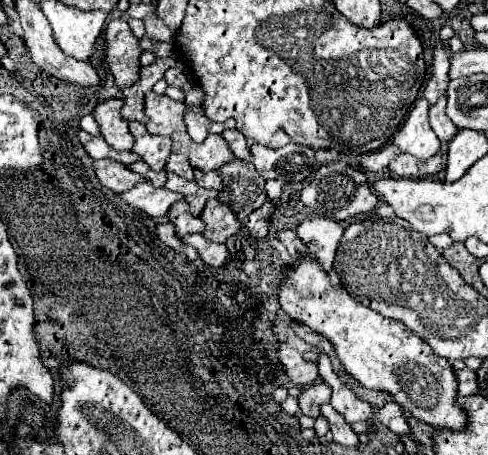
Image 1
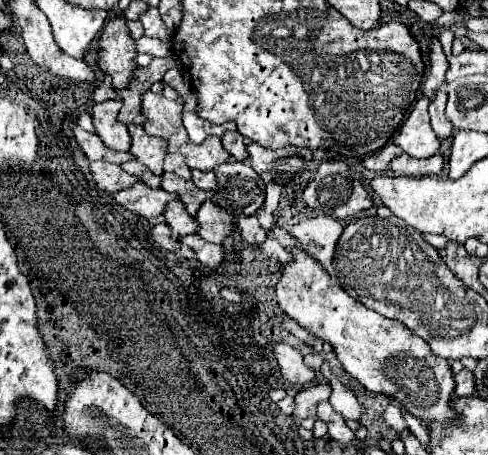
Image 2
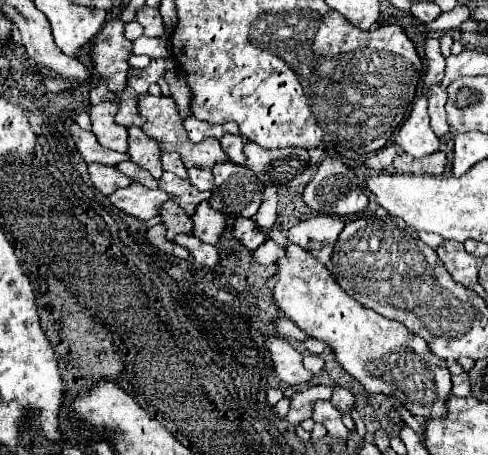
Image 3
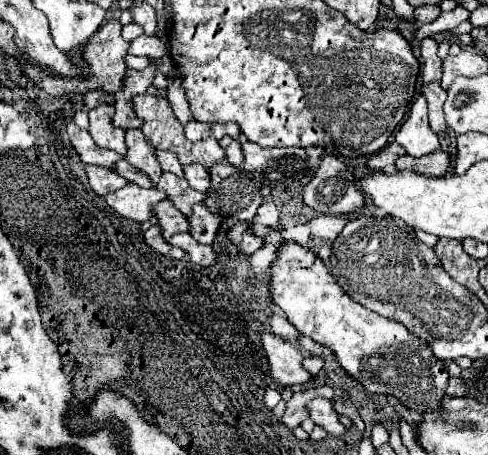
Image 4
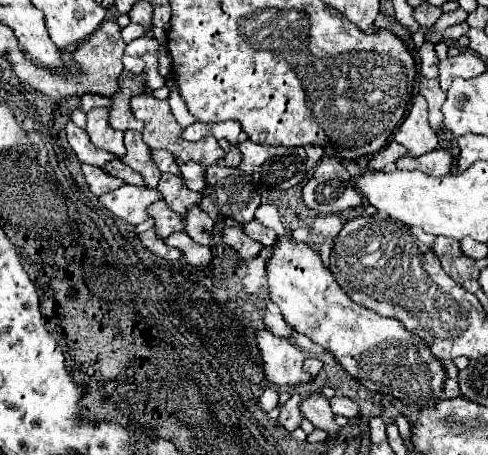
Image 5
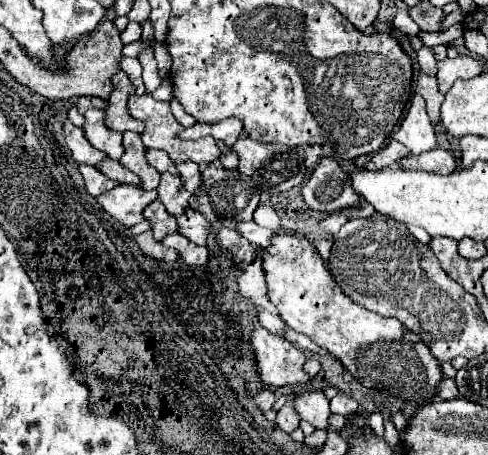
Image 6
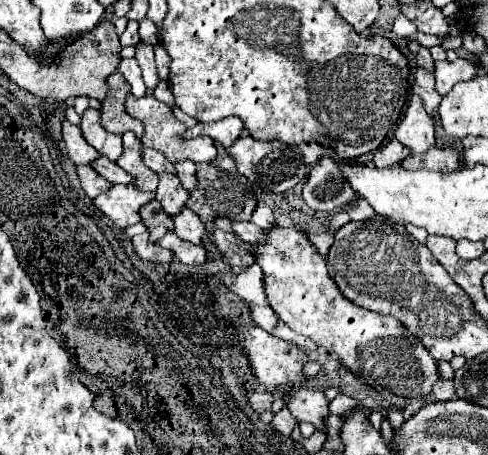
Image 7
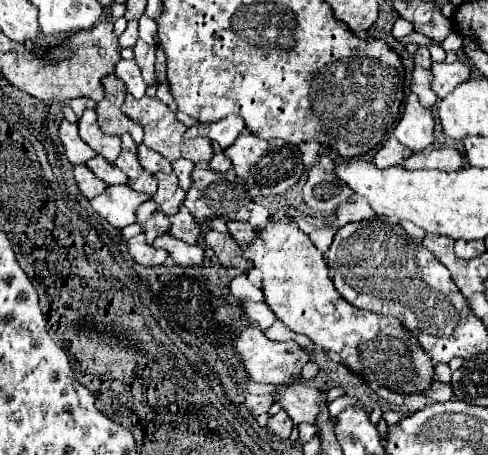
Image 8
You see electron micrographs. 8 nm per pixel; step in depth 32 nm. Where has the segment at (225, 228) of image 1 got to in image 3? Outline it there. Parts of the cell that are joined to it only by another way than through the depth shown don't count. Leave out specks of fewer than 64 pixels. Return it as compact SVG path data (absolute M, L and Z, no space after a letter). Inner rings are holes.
M204 200L196 206L196 212L192 216L192 222L194 222L192 234L206 244L216 244L220 234L226 228L226 220L228 220L228 216L212 210L210 204Z

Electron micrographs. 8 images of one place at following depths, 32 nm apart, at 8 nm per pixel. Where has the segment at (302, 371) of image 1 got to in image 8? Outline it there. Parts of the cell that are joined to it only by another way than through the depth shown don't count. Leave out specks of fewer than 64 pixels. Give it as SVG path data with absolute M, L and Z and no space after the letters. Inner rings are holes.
M248 326L248 328L244 328L238 334L238 338L232 344L232 350L238 354L244 370L246 370L246 376L252 382L262 382L262 384L272 384L272 386L298 382L302 366L310 360L306 356L306 352L294 340L288 340L288 342L272 342L258 328L254 328L254 326Z

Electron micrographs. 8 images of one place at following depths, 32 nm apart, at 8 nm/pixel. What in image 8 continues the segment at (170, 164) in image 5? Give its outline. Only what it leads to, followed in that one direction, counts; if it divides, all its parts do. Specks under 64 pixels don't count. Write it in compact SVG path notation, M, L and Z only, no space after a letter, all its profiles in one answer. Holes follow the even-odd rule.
M144 144L138 146L138 162L150 174L154 174L154 172L166 172L168 174L168 172L172 172L170 162L166 158L162 158L160 154L152 152L150 148L146 148Z

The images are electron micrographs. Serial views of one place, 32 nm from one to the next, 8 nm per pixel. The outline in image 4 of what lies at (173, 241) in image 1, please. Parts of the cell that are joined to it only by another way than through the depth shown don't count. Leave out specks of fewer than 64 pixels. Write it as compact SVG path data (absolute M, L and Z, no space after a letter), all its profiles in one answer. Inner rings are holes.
M152 226L150 230L144 232L144 242L146 242L146 246L150 246L154 252L158 252L162 256L170 256L176 260L184 258L184 252L180 252L180 248L166 244L166 240L160 236L160 228L156 228L156 226Z

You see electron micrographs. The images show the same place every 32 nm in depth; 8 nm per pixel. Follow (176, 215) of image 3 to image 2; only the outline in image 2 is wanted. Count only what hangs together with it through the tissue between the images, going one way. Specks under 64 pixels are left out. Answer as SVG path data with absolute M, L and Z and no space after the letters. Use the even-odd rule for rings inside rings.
M172 200L166 204L164 218L166 218L166 224L170 226L170 238L196 232L196 220L188 216L188 212L184 212L184 204L178 204L178 200Z

